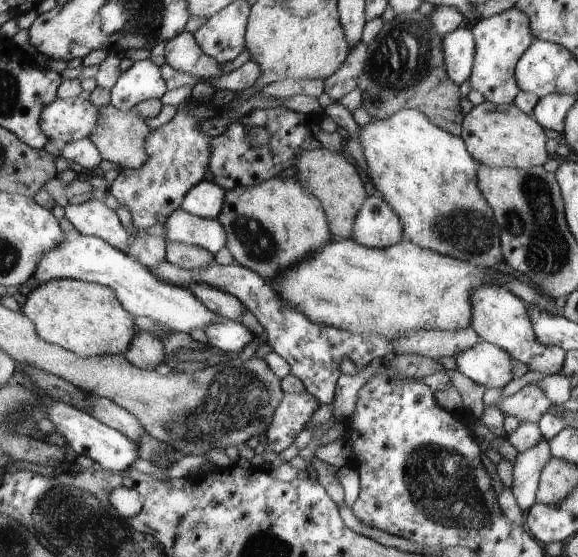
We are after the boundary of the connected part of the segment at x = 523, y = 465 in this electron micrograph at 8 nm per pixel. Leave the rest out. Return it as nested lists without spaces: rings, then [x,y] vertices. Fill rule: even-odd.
[[[542,439],[528,450],[519,452],[513,462],[513,485],[510,489],[518,506],[524,512],[537,502],[540,473],[553,457],[548,441]]]

